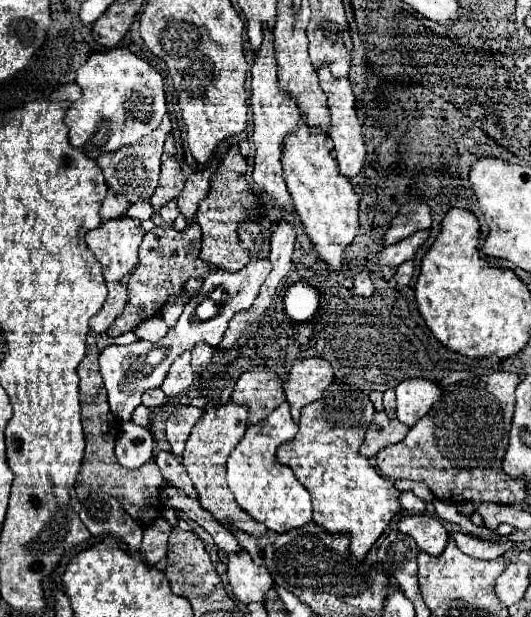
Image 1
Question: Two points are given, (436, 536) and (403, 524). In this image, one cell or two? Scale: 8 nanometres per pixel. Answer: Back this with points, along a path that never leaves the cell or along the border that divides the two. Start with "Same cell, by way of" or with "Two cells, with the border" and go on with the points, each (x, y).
Same cell, by way of (421, 525)

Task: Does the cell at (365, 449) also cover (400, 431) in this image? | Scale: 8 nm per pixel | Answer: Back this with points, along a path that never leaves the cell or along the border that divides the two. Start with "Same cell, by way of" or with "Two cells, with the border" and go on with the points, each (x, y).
Same cell, by way of (380, 439)

